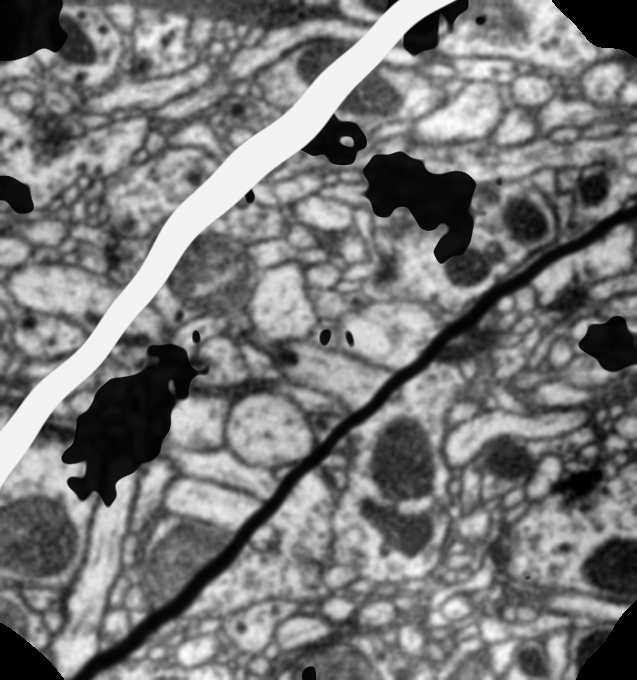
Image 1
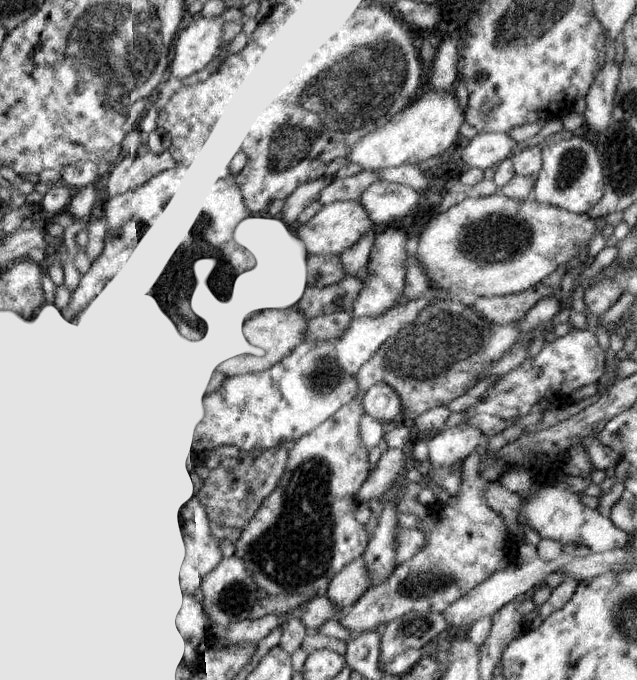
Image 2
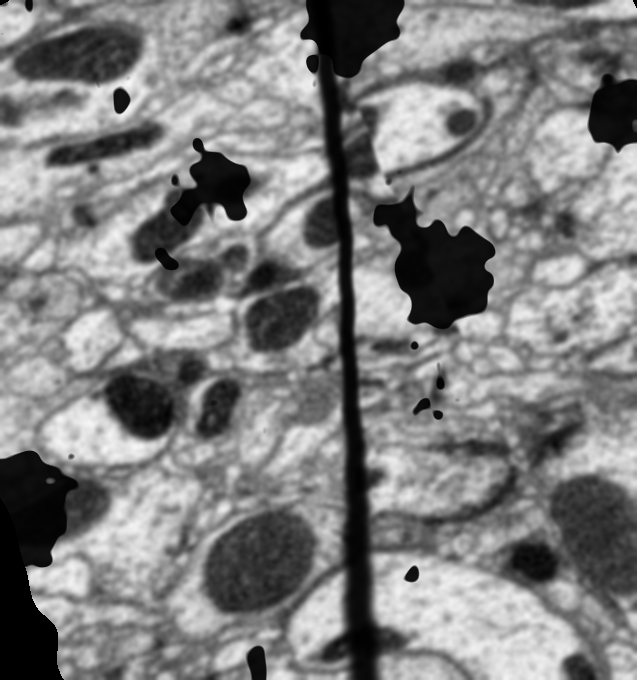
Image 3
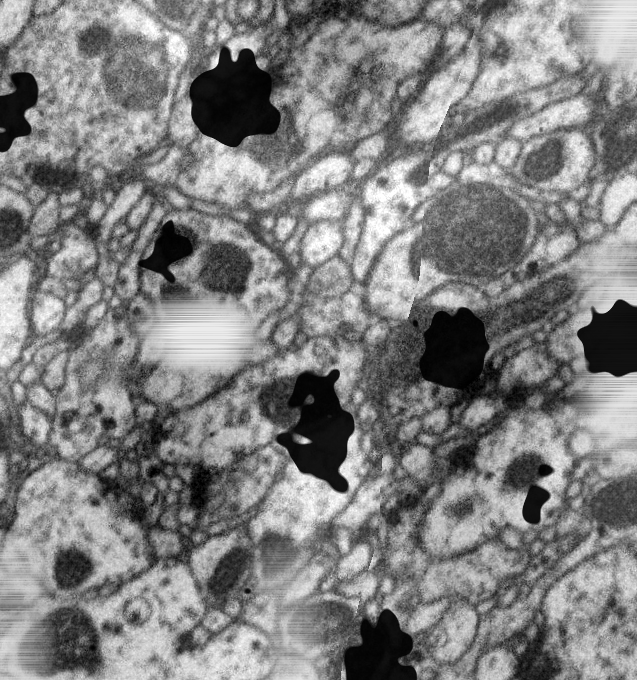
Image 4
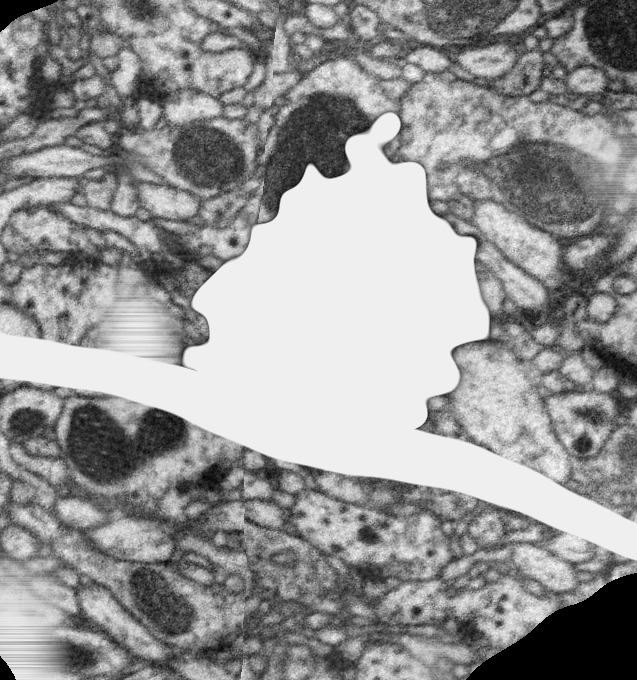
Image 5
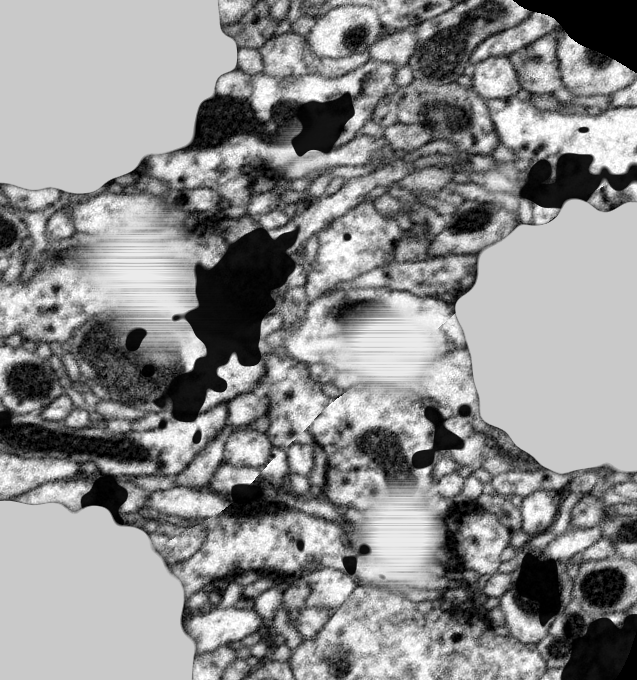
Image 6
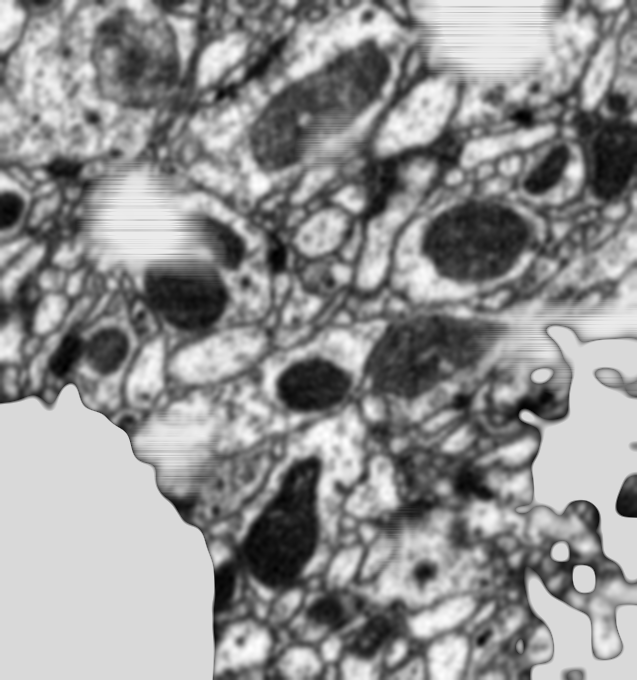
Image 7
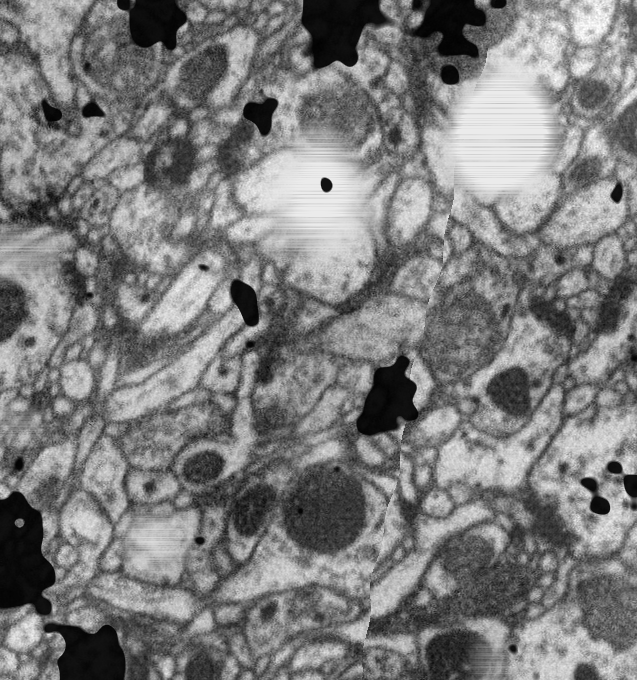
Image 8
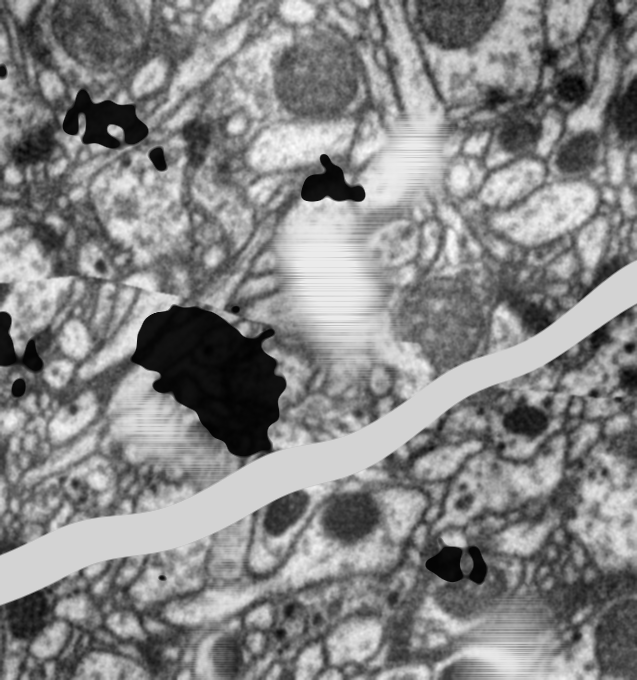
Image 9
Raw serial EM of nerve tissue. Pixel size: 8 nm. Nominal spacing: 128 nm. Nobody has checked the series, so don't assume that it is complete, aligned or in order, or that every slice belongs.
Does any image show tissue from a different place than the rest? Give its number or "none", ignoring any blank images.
3

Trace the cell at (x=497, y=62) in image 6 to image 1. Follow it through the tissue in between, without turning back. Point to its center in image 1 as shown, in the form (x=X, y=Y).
(x=531, y=90)

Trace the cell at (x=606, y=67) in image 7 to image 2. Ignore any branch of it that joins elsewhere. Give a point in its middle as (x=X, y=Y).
(x=597, y=115)

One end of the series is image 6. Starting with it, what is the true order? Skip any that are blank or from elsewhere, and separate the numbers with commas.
6, 4, 7, 2, 5, 1, 9, 8

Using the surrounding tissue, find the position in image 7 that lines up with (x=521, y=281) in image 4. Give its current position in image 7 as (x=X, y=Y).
(x=519, y=292)

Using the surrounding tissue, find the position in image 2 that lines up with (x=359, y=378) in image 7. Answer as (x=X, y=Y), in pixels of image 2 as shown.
(x=365, y=370)

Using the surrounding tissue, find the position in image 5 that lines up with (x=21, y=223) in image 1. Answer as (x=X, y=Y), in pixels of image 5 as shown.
(x=529, y=570)

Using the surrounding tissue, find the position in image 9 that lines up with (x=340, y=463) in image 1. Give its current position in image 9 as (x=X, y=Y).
(x=215, y=229)

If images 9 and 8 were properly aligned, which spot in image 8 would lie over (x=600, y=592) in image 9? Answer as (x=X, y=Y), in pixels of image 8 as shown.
(x=581, y=558)

